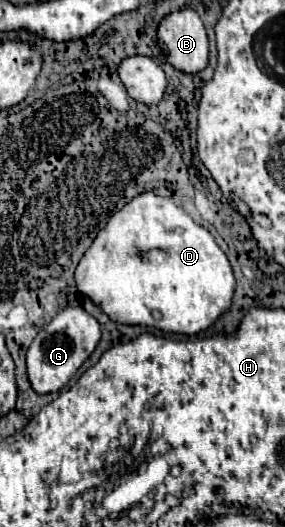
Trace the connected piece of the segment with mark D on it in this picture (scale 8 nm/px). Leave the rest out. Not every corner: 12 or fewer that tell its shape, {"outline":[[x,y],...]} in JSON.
{"outline":[[139,195],[81,257],[115,323],[195,335],[231,263],[171,199]]}

